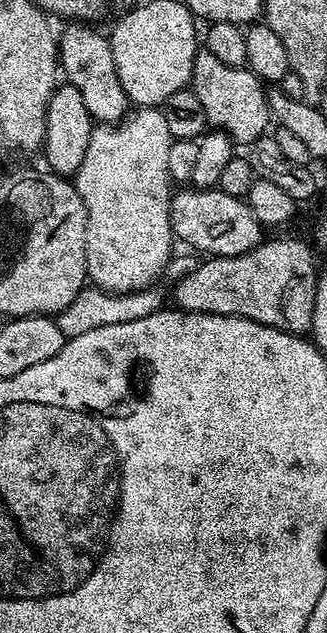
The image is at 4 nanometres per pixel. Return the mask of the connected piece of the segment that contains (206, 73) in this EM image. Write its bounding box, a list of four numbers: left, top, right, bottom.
[190,47,270,143]

